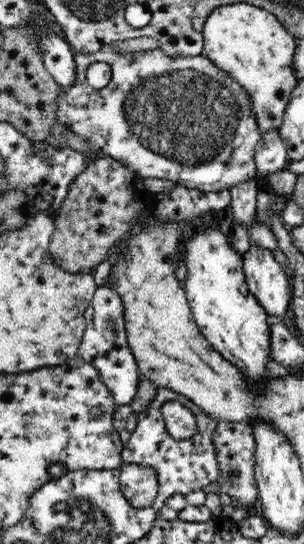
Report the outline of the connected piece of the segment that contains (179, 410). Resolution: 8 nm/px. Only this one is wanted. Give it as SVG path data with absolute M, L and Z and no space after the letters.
M168 400L162 405L161 412L163 413L165 428L176 441L190 439L192 435L198 433L195 415L180 401Z

